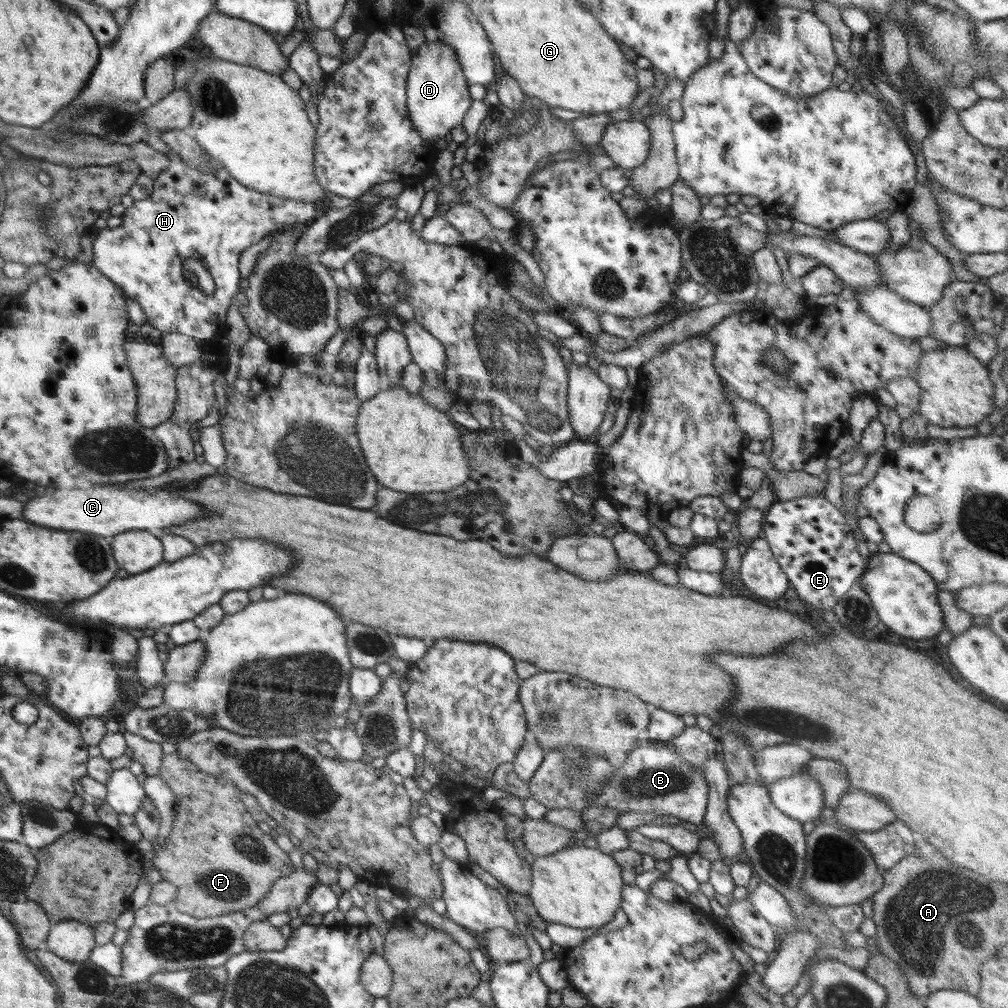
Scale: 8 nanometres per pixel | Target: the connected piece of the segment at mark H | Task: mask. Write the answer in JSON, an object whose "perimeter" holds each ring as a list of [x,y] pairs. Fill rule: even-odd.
{"perimeter":[[[170,148],[169,152],[164,154],[164,156],[168,158],[168,169],[166,169],[164,173],[160,174],[158,178],[153,180],[152,194],[150,194],[150,196],[144,200],[134,202],[131,208],[124,211],[124,214],[121,216],[122,223],[118,227],[110,228],[102,225],[98,229],[96,239],[93,241],[94,259],[92,262],[94,266],[96,266],[96,269],[100,270],[100,273],[104,274],[104,276],[108,277],[110,281],[115,282],[116,285],[120,286],[128,298],[132,299],[134,302],[137,302],[141,306],[141,309],[147,316],[147,322],[154,326],[154,328],[157,328],[163,333],[185,334],[186,336],[198,338],[200,341],[205,341],[212,338],[212,336],[215,334],[217,325],[225,323],[230,302],[232,302],[232,299],[234,299],[238,293],[240,280],[242,280],[239,269],[237,268],[240,254],[242,254],[242,252],[244,252],[248,246],[252,246],[252,244],[260,242],[260,240],[262,240],[262,238],[264,238],[264,236],[266,236],[269,232],[284,232],[291,224],[300,224],[301,222],[306,221],[312,222],[318,218],[318,213],[316,211],[315,204],[298,202],[296,200],[286,200],[278,196],[257,192],[257,190],[248,188],[238,183],[235,179],[232,179],[232,175],[230,175],[230,173],[224,169],[224,165],[212,159],[212,157],[206,154],[206,152],[204,152],[204,158],[208,158],[210,168],[212,168],[212,173],[200,171],[198,167],[194,167],[194,169],[188,167],[188,165],[186,165],[186,163],[180,159],[180,155],[178,155],[178,153],[174,153],[174,151],[172,151]],[[189,258],[196,258],[202,261],[206,268],[208,268],[208,273],[210,273],[212,276],[215,285],[215,291],[211,295],[204,294],[200,289],[194,288],[186,282],[184,277],[185,271],[182,267],[184,267],[184,261],[188,260]]]}

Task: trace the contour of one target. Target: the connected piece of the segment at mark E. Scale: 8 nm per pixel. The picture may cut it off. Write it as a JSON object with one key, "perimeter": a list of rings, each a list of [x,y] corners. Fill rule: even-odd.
{"perimeter":[[[803,496],[802,498],[772,504],[765,513],[763,535],[770,542],[771,551],[776,559],[776,562],[778,562],[782,572],[784,572],[784,574],[786,574],[788,577],[790,584],[794,586],[796,594],[798,594],[800,600],[803,600],[808,607],[814,606],[816,610],[833,610],[833,608],[836,606],[836,603],[851,589],[851,586],[865,571],[865,562],[862,560],[860,552],[856,549],[856,538],[850,529],[850,525],[846,523],[844,515],[842,515],[842,513],[836,507],[834,507],[834,505],[832,505],[832,503],[830,503],[825,496]]]}

